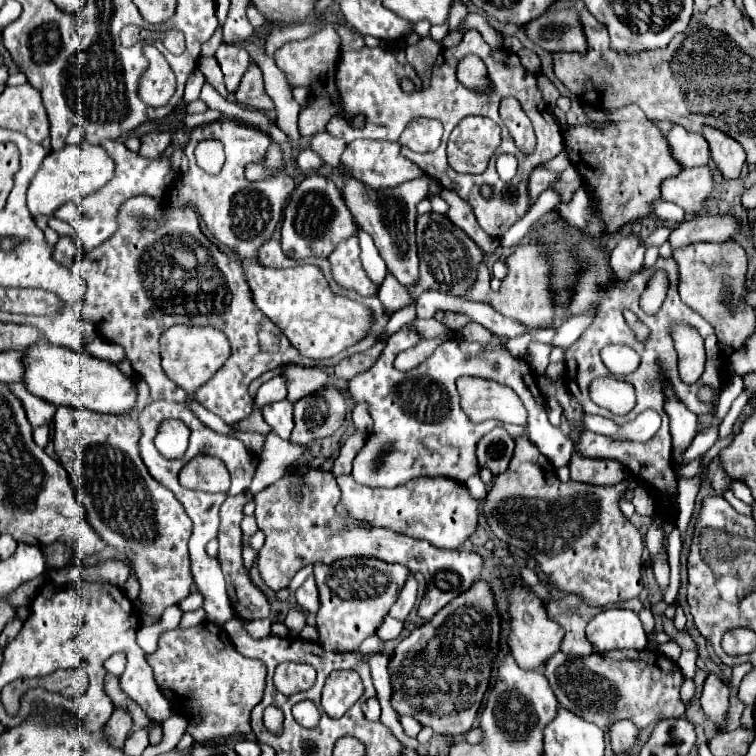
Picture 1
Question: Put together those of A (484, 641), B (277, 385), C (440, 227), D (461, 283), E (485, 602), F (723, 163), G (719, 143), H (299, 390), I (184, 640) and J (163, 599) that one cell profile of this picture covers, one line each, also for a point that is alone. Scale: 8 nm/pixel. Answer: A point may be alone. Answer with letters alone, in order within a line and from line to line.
A E
B
C D
F G
H
I
J

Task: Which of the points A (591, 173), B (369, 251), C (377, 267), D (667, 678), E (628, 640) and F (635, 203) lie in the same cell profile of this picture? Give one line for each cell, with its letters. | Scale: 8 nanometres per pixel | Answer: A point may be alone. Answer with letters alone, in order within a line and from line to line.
A F
B C
D
E

